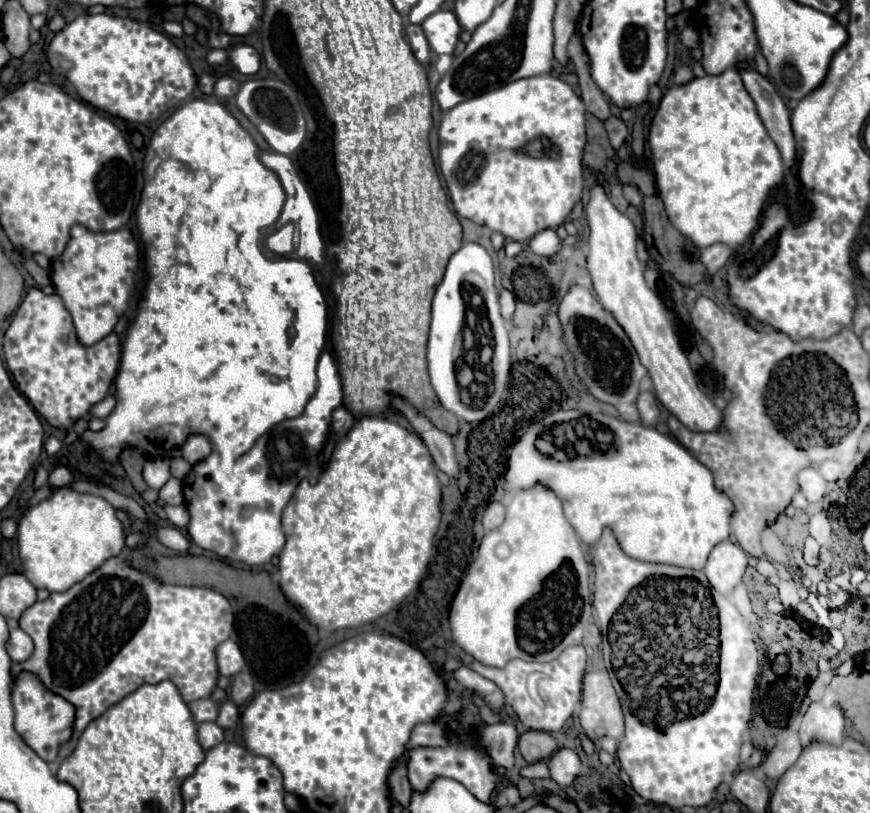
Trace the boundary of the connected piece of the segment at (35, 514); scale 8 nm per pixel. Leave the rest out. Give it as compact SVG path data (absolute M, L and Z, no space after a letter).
M55 464L49 472L53 494L39 504L29 506L19 522L19 556L25 576L35 588L49 592L65 592L111 556L117 556L123 546L123 526L117 520L115 508L101 496L81 494L73 488L75 478L63 464Z

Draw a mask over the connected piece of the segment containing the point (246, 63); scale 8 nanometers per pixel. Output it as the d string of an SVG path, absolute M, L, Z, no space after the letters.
M237 44L229 56L241 74L255 74L259 70L259 54L247 44Z

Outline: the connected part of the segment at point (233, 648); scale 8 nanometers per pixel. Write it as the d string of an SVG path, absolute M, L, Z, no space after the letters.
M225 640L223 644L219 644L217 664L219 664L219 674L223 674L227 678L233 678L235 674L239 674L243 670L245 660L243 660L239 646L233 640Z

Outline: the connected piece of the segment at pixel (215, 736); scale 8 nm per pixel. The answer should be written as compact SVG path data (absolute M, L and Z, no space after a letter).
M215 722L199 724L199 744L205 752L221 742L223 742L223 730Z

